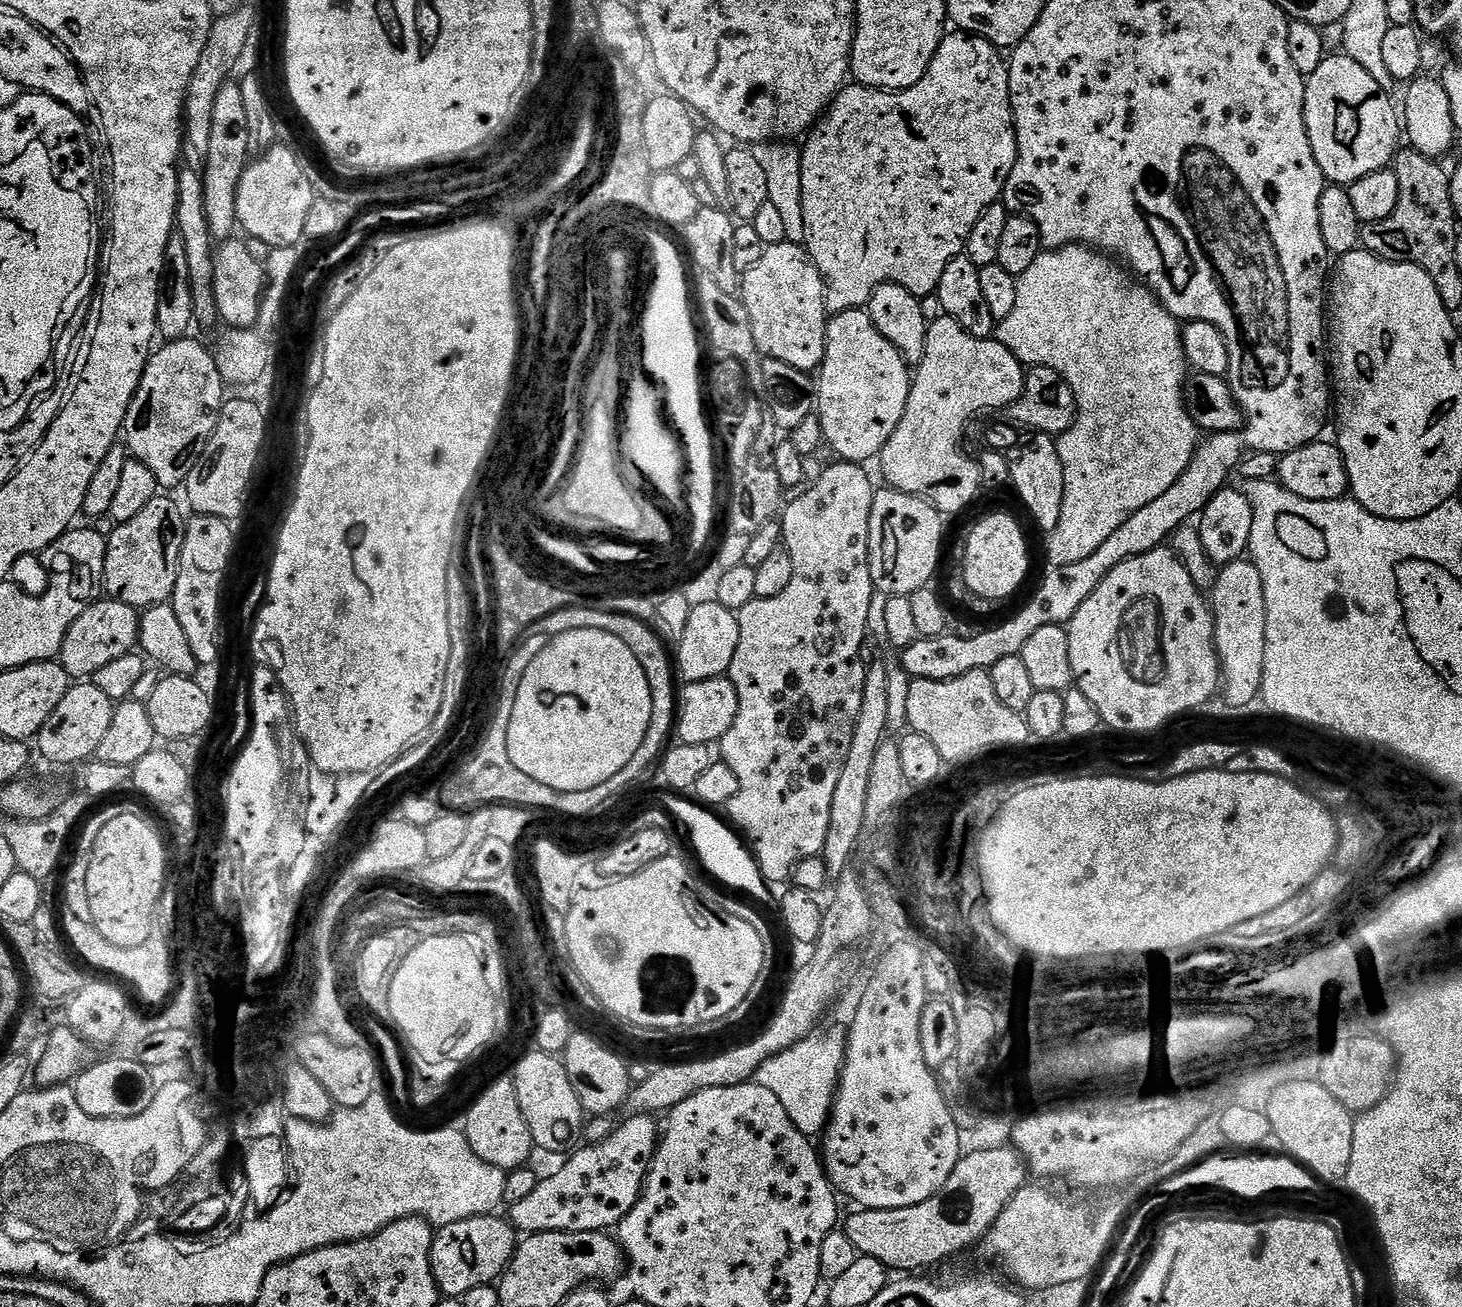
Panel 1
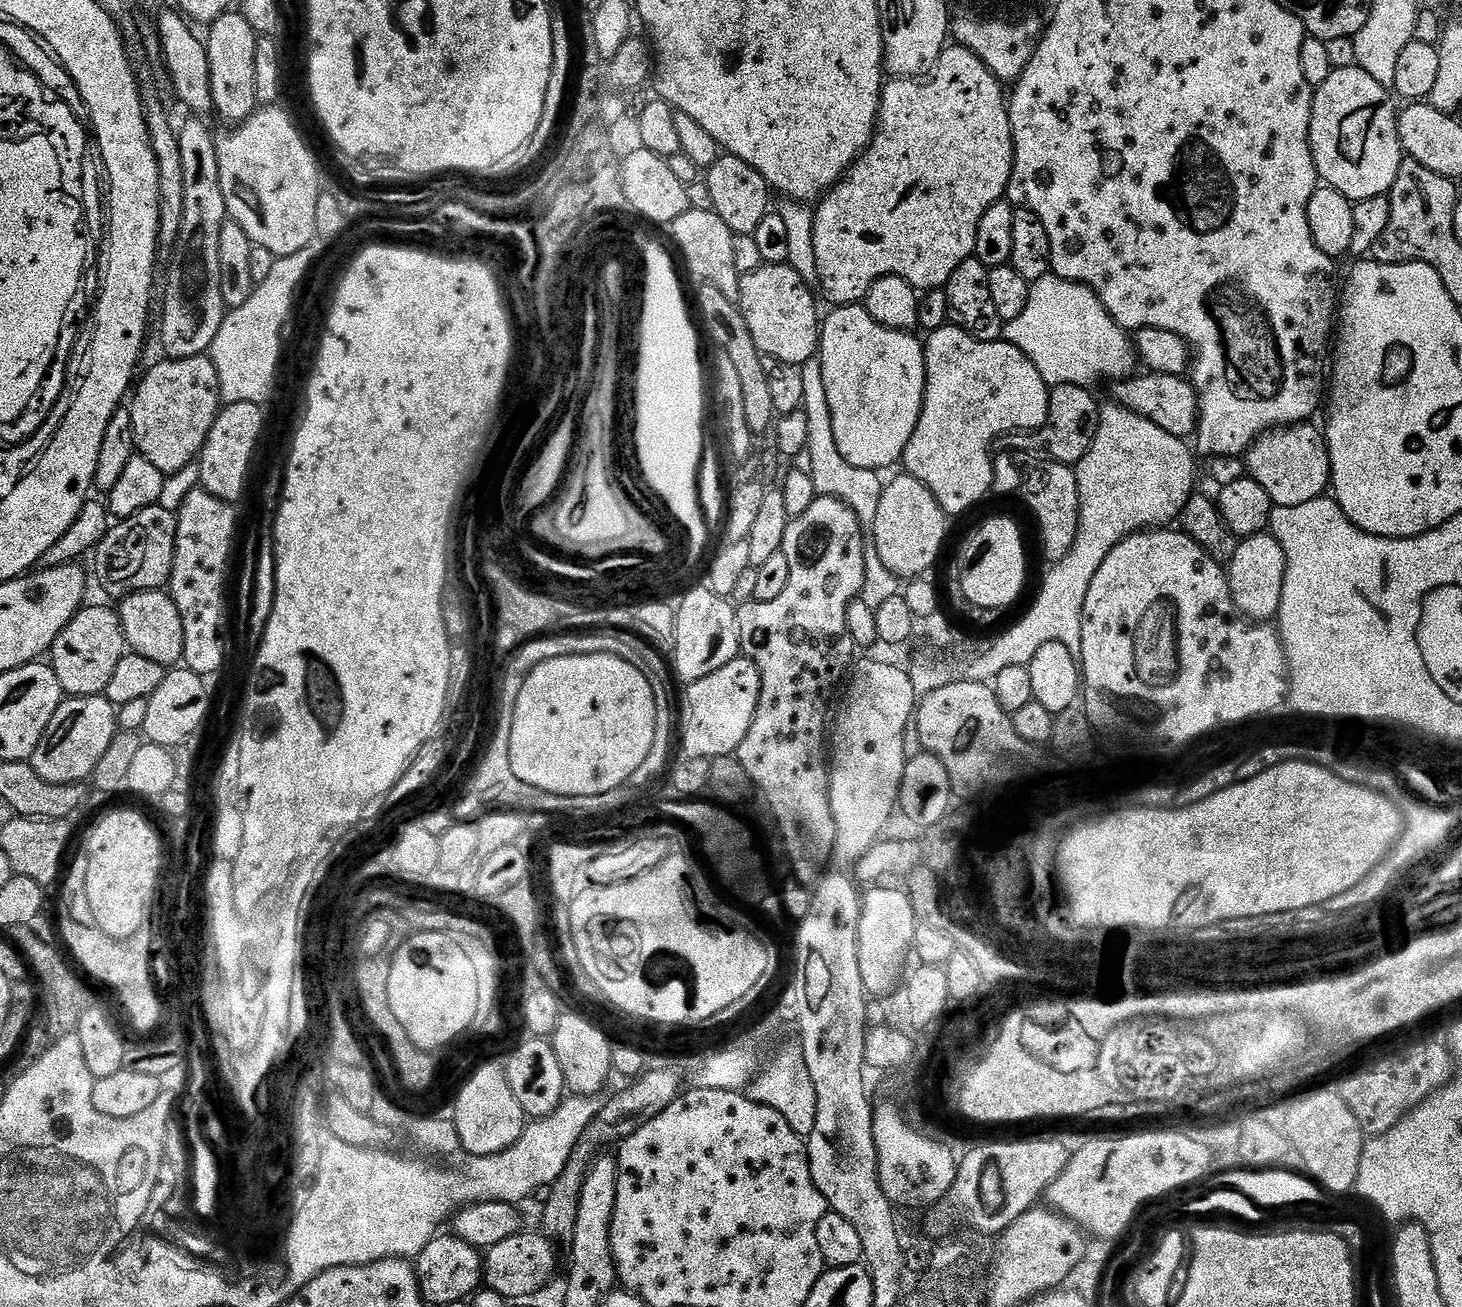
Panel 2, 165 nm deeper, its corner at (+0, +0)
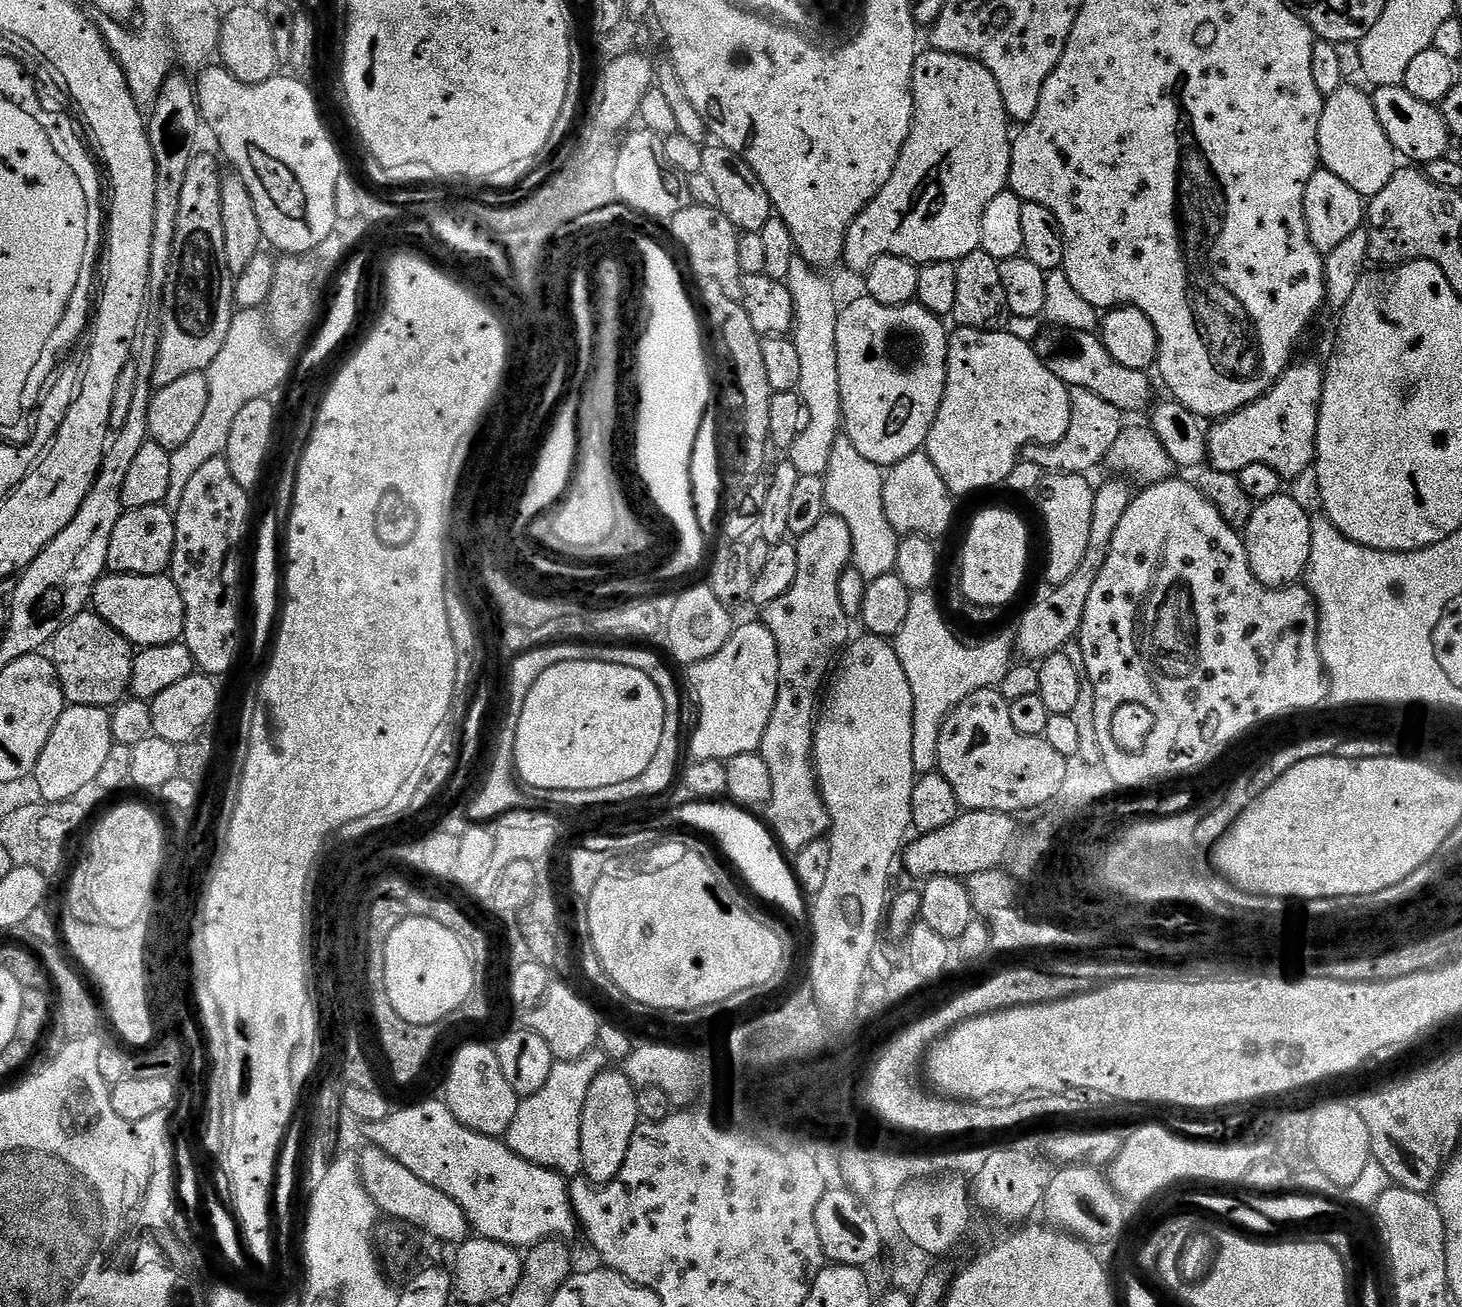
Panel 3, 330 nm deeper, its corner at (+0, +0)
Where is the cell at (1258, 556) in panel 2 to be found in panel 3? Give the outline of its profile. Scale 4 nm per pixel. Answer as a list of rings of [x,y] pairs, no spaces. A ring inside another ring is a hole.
[[[1287,494],[1259,501],[1253,507],[1252,517],[1248,527],[1243,529],[1242,535],[1246,546],[1246,554],[1250,558],[1250,570],[1254,574],[1254,578],[1258,578],[1258,582],[1264,588],[1286,588],[1295,585],[1299,581],[1296,579],[1299,576],[1301,579],[1307,573],[1308,563],[1310,562],[1313,523],[1313,517],[1308,517],[1307,510],[1294,497],[1287,496]]]

